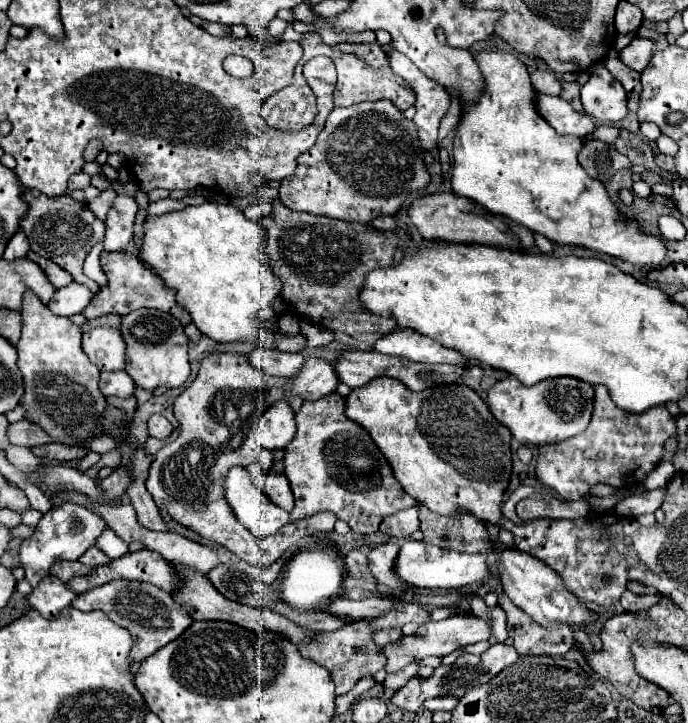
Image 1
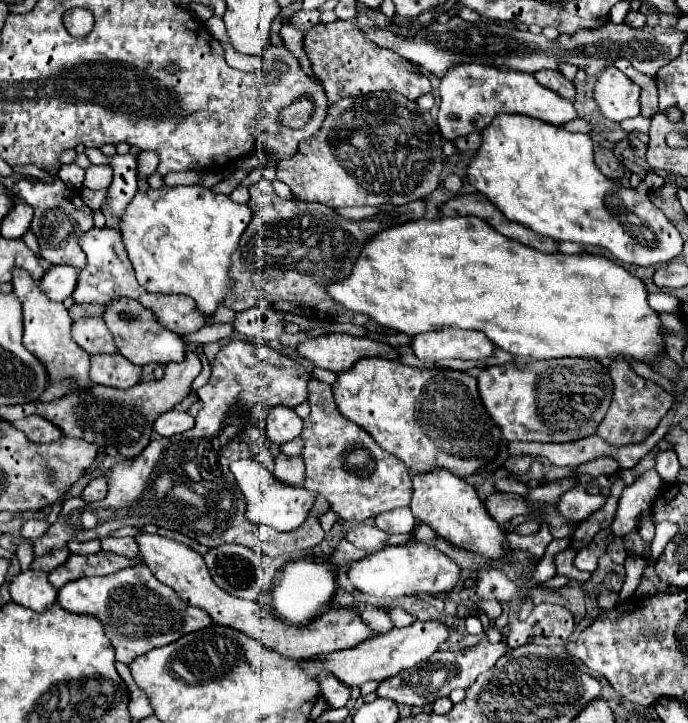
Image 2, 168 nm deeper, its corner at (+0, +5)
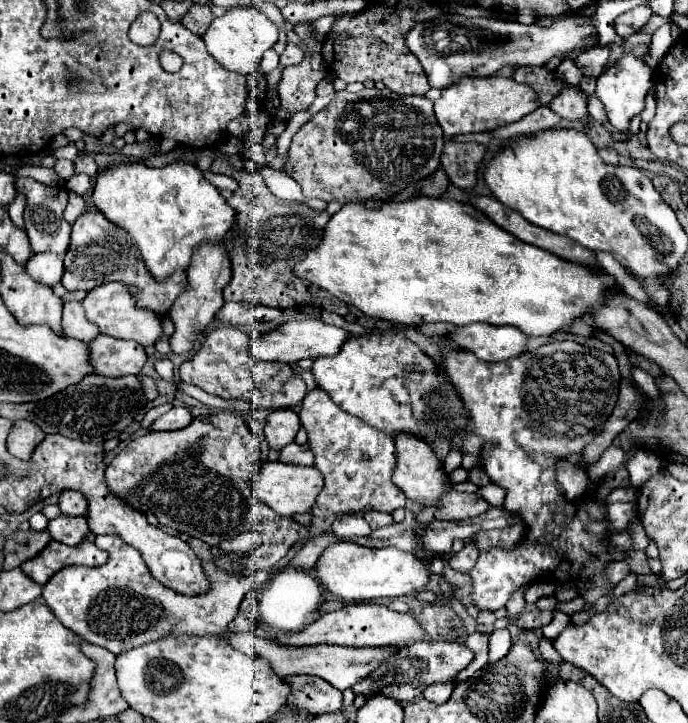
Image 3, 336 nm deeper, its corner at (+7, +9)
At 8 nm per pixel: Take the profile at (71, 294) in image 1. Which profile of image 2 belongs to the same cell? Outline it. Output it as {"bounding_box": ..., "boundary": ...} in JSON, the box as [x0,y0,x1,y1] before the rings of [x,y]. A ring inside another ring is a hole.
{"bounding_box":[39,265,79,301],"boundary":[[[53,265],[39,281],[39,287],[51,301],[65,301],[67,297],[73,295],[77,279],[79,279],[77,269],[69,265]]]}

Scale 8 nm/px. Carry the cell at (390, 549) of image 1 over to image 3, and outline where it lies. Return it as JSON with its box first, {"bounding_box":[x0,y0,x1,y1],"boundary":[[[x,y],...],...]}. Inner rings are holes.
{"bounding_box":[332,515,370,539],"boundary":[[[340,515],[332,523],[332,531],[342,537],[342,539],[352,539],[352,537],[366,537],[370,535],[370,527],[364,521],[364,517],[358,515]]]}

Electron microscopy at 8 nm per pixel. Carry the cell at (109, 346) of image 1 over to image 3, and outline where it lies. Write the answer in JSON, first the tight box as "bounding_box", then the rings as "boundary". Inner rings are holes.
{"bounding_box":[62,301,98,341],"boundary":[[[68,301],[64,303],[64,317],[62,317],[62,331],[68,337],[80,339],[80,341],[94,341],[98,337],[98,327],[90,323],[84,315],[84,307],[78,301]]]}

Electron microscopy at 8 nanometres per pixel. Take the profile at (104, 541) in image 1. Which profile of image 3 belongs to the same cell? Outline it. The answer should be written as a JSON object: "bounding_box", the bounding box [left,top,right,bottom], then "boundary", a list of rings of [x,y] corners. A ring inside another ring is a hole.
{"bounding_box":[42,535,254,655],"boundary":[[[96,535],[96,545],[100,549],[108,551],[108,563],[104,563],[100,567],[68,565],[68,567],[60,569],[44,585],[42,599],[52,609],[52,613],[62,621],[64,627],[74,631],[76,635],[80,635],[88,643],[106,647],[114,655],[120,655],[128,649],[140,647],[144,643],[150,643],[150,641],[156,641],[156,639],[168,637],[168,635],[182,635],[182,633],[184,635],[218,635],[218,633],[224,633],[228,623],[236,617],[242,597],[254,585],[252,581],[246,583],[242,577],[236,577],[234,573],[216,573],[216,565],[212,561],[210,547],[202,539],[190,539],[190,547],[198,555],[198,559],[202,561],[206,577],[210,581],[210,589],[206,593],[200,593],[200,595],[174,593],[170,587],[164,587],[162,583],[158,583],[150,575],[146,563],[140,561],[140,553],[132,545],[124,543],[124,539],[120,535]]]}

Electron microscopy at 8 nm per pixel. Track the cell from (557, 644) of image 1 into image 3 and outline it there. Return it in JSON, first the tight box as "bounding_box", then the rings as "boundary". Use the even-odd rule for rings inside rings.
{"bounding_box":[450,543,478,573],"boundary":[[[466,543],[462,551],[458,551],[458,553],[452,555],[450,567],[452,567],[454,571],[466,573],[466,571],[470,571],[470,567],[474,567],[476,557],[478,557],[478,547],[476,547],[474,543]]]}

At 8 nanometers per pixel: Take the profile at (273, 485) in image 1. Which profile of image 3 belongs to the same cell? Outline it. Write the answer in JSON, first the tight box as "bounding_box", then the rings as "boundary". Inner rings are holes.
{"bounding_box":[280,443,314,465],"boundary":[[[290,443],[290,447],[284,447],[280,451],[280,461],[282,463],[296,463],[296,465],[312,465],[314,463],[314,453],[308,445]]]}

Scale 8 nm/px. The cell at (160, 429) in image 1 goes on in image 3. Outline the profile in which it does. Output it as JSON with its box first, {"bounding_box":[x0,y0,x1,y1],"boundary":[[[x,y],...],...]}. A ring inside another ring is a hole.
{"bounding_box":[150,405,192,431],"boundary":[[[174,405],[168,413],[164,413],[162,417],[158,417],[154,423],[152,423],[152,427],[150,427],[150,431],[174,431],[174,429],[184,429],[184,427],[188,427],[190,423],[192,423],[192,413],[190,413],[190,409],[186,409],[186,407],[182,407],[182,405]]]}

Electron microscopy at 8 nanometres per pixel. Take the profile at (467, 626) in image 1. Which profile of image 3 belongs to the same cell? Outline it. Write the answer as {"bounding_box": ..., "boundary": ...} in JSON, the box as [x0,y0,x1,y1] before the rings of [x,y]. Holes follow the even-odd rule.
{"bounding_box":[226,631,398,691],"boundary":[[[254,631],[230,633],[230,635],[226,635],[226,641],[236,651],[240,651],[248,657],[266,659],[270,663],[272,671],[280,677],[314,675],[314,677],[328,681],[330,685],[334,685],[340,691],[352,687],[358,679],[364,679],[366,675],[370,675],[370,671],[374,671],[374,667],[378,667],[378,663],[382,663],[382,659],[386,659],[386,655],[390,655],[390,651],[398,651],[398,647],[384,647],[384,649],[382,647],[338,647],[338,645],[288,647],[288,645],[280,645],[266,637],[258,637]]]}

